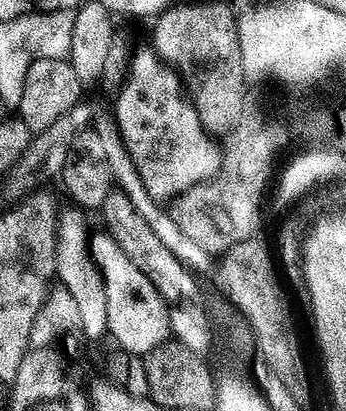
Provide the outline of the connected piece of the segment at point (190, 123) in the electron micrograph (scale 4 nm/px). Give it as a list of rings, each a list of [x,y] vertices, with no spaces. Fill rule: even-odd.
[[[153,49],[133,51],[130,72],[113,102],[118,111],[113,111],[112,117],[117,122],[119,134],[135,166],[147,199],[155,198],[158,202],[169,203],[185,190],[191,190],[193,186],[199,186],[201,182],[214,177],[214,173],[218,171],[222,163],[222,150],[219,143],[217,146],[206,133],[197,112],[194,111],[194,103],[184,93],[179,75],[164,65]]]

